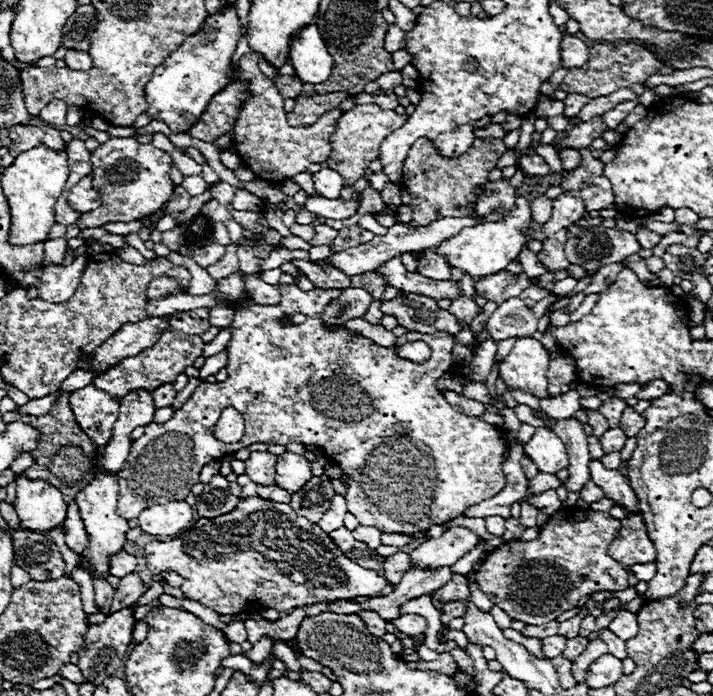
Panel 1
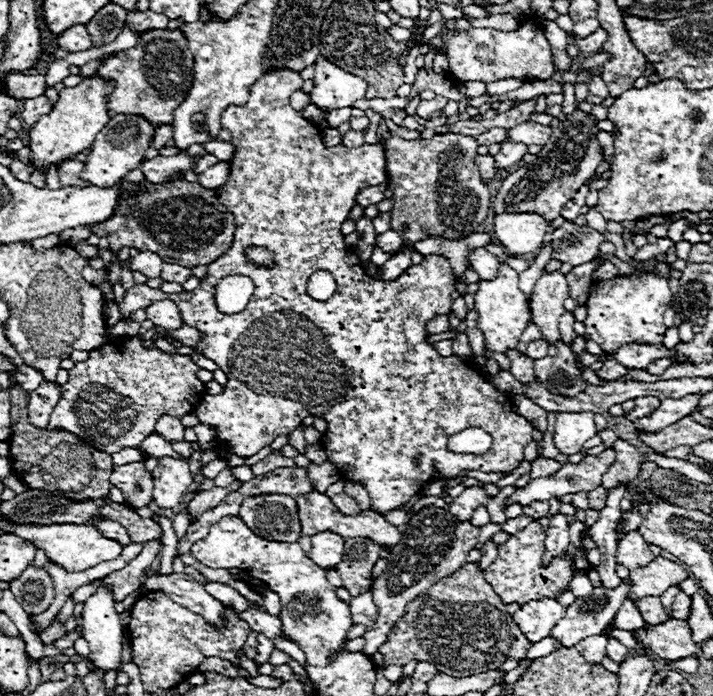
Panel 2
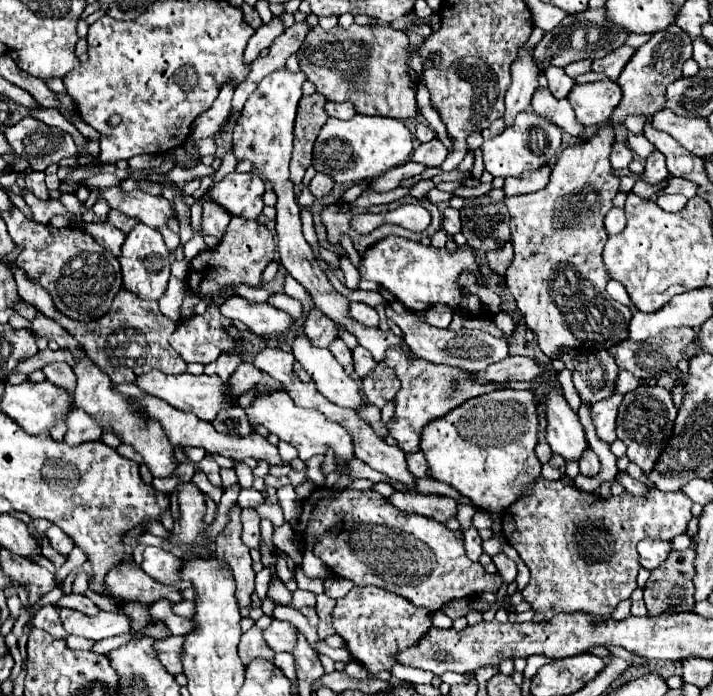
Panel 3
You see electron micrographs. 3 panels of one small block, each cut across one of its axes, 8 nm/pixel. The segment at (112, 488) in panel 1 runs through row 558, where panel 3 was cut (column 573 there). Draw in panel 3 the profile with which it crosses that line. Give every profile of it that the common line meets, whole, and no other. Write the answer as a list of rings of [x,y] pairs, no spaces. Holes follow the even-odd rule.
[[[602,78],[590,84],[574,86],[568,96],[578,122],[584,126],[602,126],[610,122],[614,108],[622,100],[622,90],[616,82]]]

